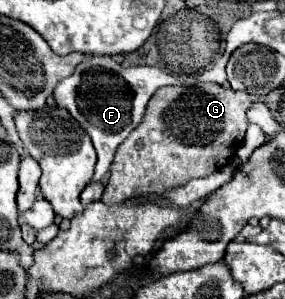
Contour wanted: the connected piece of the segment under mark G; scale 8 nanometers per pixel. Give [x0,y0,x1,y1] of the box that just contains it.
[102,83,252,205]

